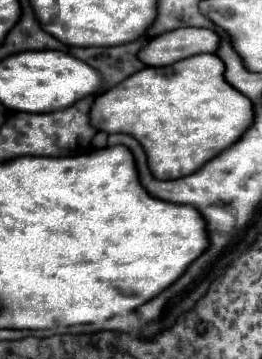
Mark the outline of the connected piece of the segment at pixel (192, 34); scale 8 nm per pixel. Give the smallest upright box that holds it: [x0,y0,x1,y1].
[136,27,218,67]

